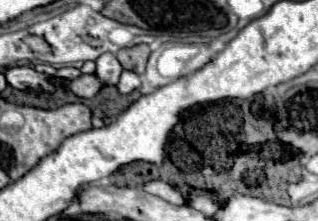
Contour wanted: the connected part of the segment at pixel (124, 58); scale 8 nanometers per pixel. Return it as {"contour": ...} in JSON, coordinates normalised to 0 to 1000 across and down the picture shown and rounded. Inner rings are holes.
{"contour":[[[425,204],[425,213],[381,222],[368,240],[368,267],[374,267],[387,312],[406,312],[406,321],[425,321],[431,339],[450,339],[462,267],[469,267],[469,240],[475,240],[469,204]]]}

